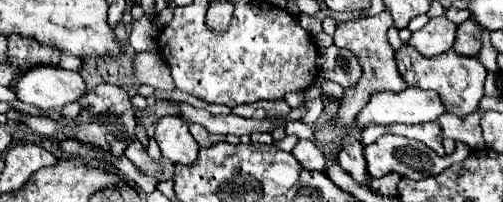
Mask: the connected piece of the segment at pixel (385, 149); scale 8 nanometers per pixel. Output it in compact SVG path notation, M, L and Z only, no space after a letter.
M383 135L379 137L375 143L365 145L363 149L363 157L365 157L365 165L367 165L367 173L369 177L383 177L385 173L397 171L407 179L425 179L431 175L439 175L443 169L447 169L447 165L451 165L451 161L461 161L459 155L437 155L433 149L429 149L427 145L407 139L407 137L397 137L397 135Z

